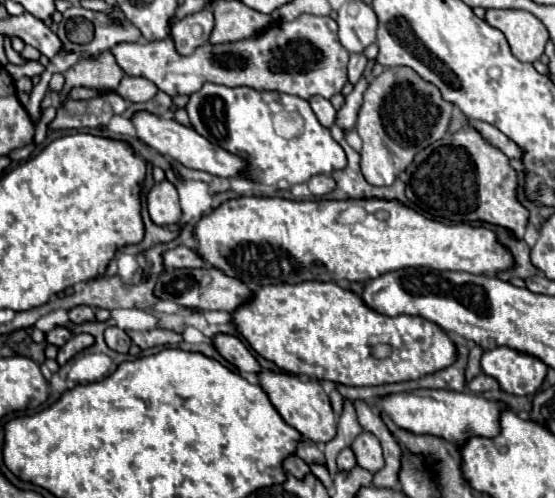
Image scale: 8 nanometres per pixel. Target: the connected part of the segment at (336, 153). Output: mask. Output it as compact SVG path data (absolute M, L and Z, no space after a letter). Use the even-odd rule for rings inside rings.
M203 85L197 93L189 95L189 103L185 105L185 111L189 113L191 125L197 133L213 141L215 145L221 145L229 153L237 153L239 157L245 157L249 165L255 167L255 169L249 169L249 177L265 185L277 185L283 179L289 185L307 183L313 175L331 173L347 165L341 145L331 137L329 129L325 129L317 121L313 109L301 97L293 97L285 93L257 93L255 89L229 89L223 85ZM279 111L281 111L281 135L273 127L273 119Z

